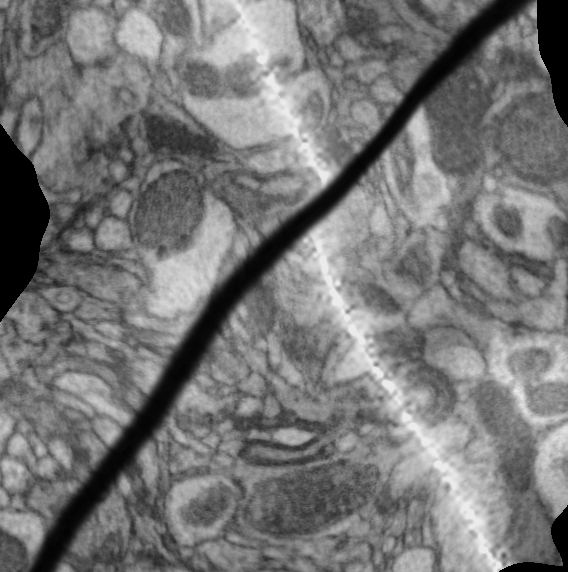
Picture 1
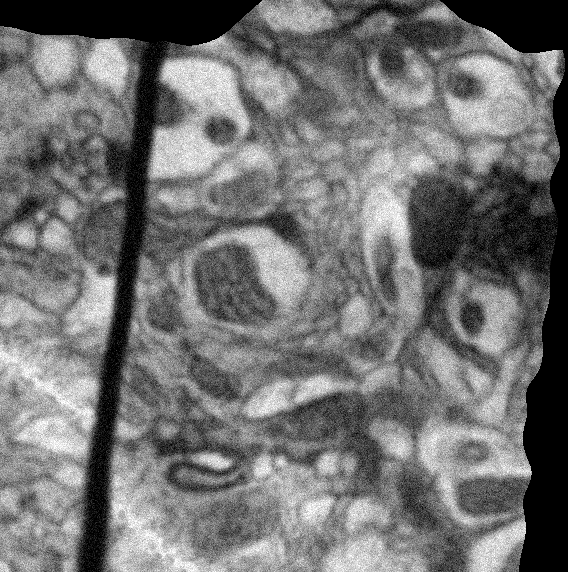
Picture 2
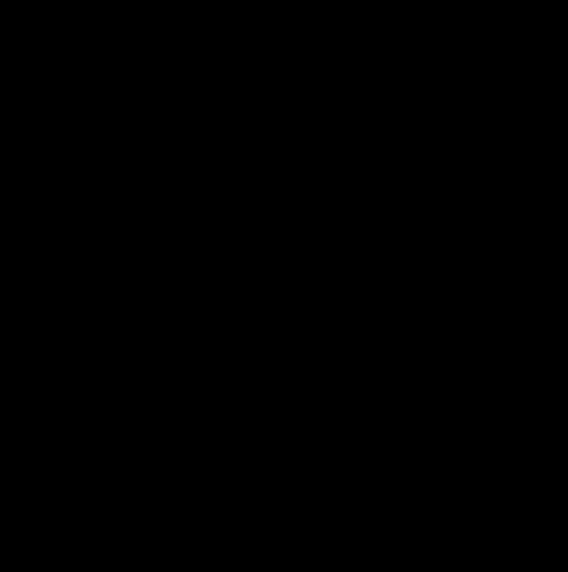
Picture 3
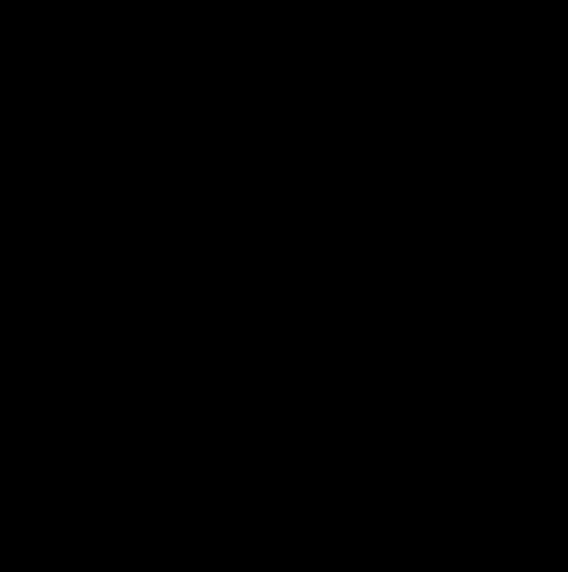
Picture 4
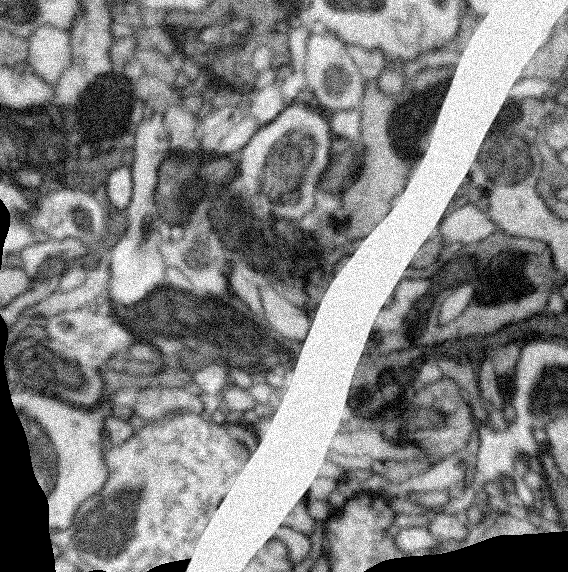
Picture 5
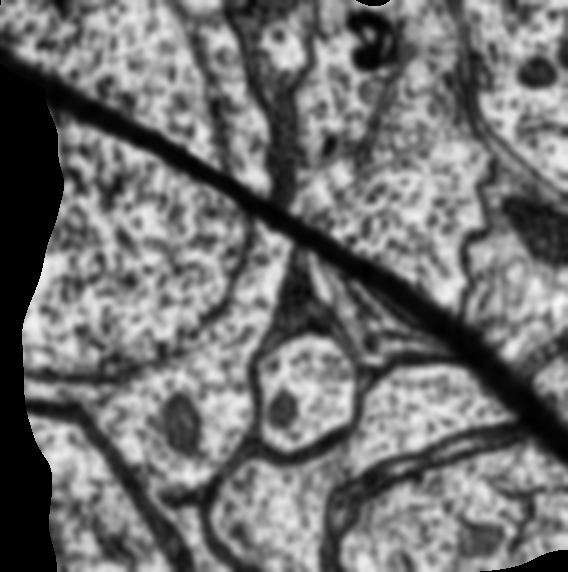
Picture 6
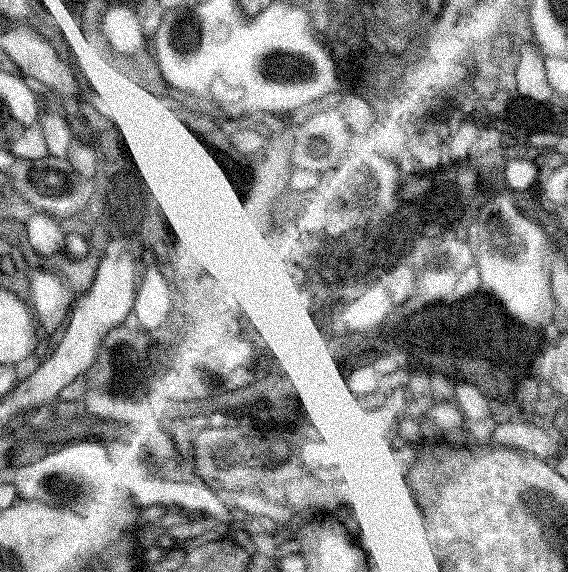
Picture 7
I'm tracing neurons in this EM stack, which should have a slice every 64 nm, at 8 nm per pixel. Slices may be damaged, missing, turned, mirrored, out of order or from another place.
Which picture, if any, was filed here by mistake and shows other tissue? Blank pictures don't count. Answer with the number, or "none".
6

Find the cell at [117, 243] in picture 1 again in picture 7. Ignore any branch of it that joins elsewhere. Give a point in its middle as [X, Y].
[83, 158]

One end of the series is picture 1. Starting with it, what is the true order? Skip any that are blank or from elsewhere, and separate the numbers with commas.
1, 2, 5, 7

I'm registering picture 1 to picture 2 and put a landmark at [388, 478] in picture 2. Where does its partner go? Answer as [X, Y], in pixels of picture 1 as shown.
[467, 399]

